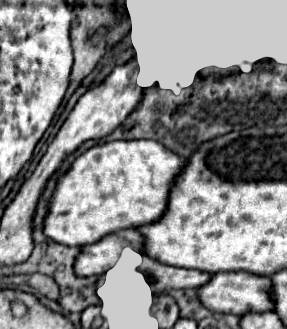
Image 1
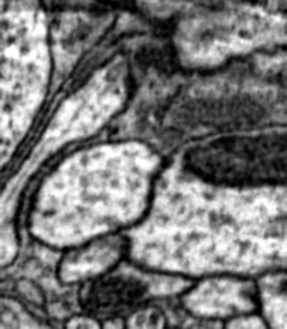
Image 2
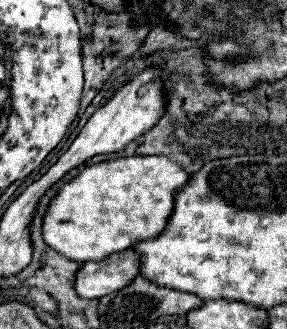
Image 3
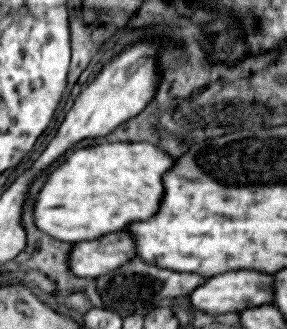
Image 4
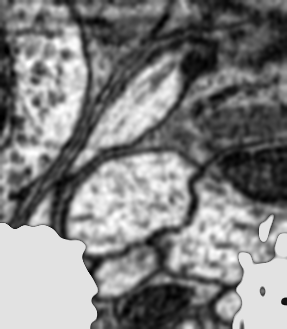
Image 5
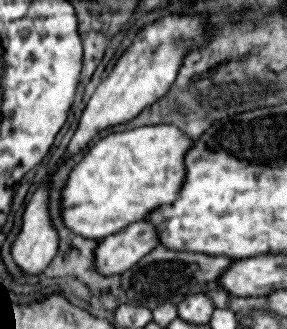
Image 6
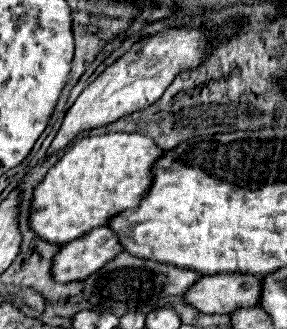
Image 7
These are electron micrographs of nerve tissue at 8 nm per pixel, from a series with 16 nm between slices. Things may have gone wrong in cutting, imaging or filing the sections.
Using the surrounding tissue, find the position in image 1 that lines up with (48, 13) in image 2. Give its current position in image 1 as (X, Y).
(70, 8)

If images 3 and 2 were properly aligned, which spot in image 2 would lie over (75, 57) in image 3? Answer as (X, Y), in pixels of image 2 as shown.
(42, 42)

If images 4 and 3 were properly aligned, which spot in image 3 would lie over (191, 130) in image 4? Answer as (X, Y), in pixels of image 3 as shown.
(205, 145)

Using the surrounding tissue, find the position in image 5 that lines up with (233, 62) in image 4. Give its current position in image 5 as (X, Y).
(258, 68)

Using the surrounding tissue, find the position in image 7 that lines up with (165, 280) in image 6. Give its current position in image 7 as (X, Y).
(134, 288)

